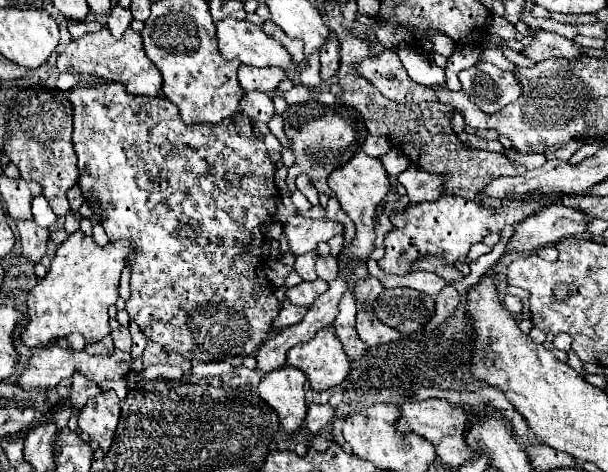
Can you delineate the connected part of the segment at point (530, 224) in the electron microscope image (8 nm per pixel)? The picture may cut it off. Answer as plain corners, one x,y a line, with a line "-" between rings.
554,203
522,221
516,227
510,243
514,251
532,251
550,243
558,243
570,235
584,235
588,231
590,219
592,217
586,217
586,213
578,213
578,209

